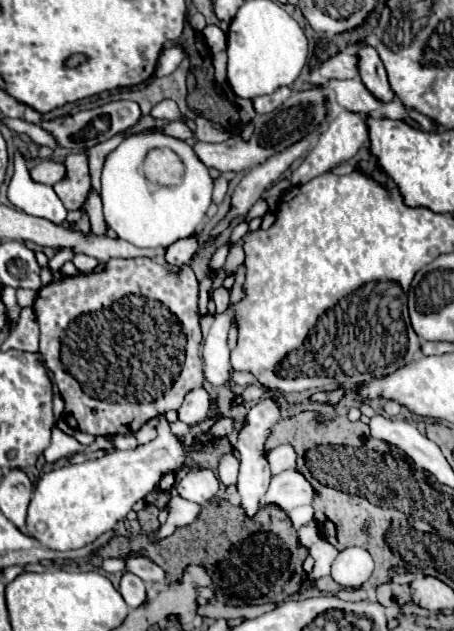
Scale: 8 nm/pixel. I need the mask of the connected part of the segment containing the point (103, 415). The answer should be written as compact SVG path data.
M145 257L109 259L103 271L63 277L43 285L37 291L33 309L41 331L39 351L55 375L55 383L65 401L63 421L71 429L91 435L137 433L149 419L177 409L183 403L183 397L205 381L199 355L201 329L197 311L197 279L191 265L173 271L167 265L159 265Z

